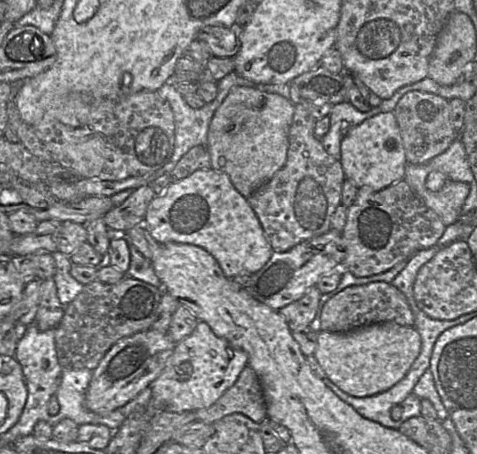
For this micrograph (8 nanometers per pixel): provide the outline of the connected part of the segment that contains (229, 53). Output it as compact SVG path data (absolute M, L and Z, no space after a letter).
M205 26L197 34L196 40L205 42L213 57L234 57L241 46L239 38L225 26Z

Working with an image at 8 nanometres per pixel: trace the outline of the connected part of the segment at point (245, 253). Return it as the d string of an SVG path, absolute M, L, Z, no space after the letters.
M211 168L196 170L178 182L171 182L162 195L156 195L150 202L145 221L151 236L159 244L174 242L205 249L217 260L229 279L239 274L255 274L263 268L274 252L247 198L237 191L229 175Z

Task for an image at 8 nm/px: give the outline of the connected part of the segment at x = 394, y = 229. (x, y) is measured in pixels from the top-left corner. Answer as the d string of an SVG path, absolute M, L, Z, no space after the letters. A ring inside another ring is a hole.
M405 180L381 190L359 187L342 230L345 243L343 268L356 277L383 273L416 252L435 246L446 225L428 208Z

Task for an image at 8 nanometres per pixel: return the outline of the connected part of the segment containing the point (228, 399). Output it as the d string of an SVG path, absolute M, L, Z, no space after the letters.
M247 365L236 382L213 405L194 413L195 420L206 424L213 424L233 413L241 413L258 424L267 420L264 393L257 373Z

